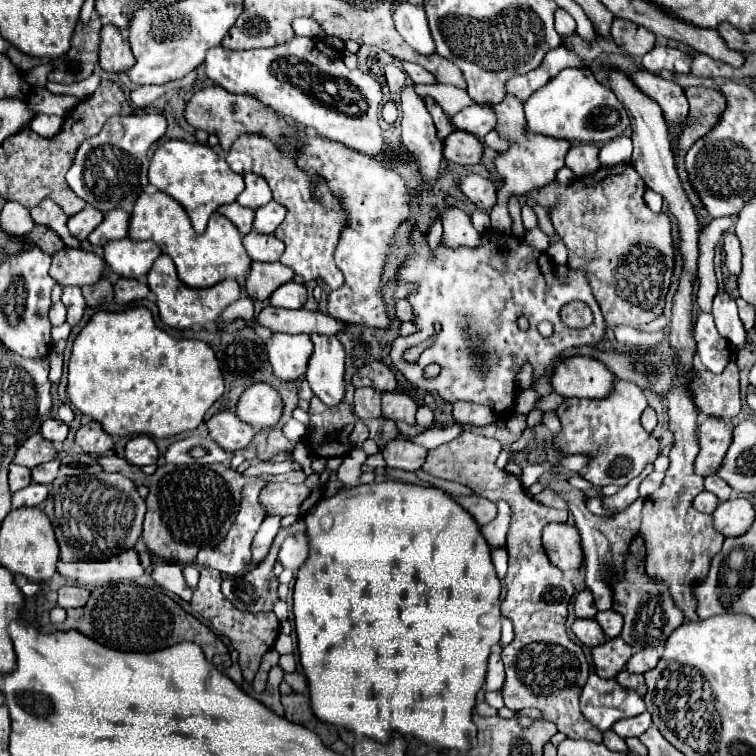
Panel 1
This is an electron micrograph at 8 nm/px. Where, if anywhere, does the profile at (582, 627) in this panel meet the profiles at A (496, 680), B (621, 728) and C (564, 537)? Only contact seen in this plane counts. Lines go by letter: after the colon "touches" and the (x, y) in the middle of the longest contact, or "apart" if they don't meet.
A: apart
B: apart
C: apart

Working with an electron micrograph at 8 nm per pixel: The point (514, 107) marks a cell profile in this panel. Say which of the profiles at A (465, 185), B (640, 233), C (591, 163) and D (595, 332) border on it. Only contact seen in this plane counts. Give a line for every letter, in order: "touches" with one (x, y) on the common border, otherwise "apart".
A: touches (495, 202)
B: touches (538, 187)
C: touches (566, 154)
D: touches (499, 232)

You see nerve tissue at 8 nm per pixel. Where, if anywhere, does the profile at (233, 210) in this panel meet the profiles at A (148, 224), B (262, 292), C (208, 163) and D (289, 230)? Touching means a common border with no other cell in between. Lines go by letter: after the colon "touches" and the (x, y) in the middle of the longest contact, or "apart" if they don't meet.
A: touches (230, 222)
B: apart
C: touches (224, 204)
D: apart

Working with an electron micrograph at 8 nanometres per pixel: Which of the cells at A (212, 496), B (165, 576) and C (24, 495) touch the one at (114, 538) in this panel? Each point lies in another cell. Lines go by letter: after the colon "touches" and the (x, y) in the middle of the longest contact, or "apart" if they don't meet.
A: touches (122, 474)
B: apart
C: touches (46, 496)

